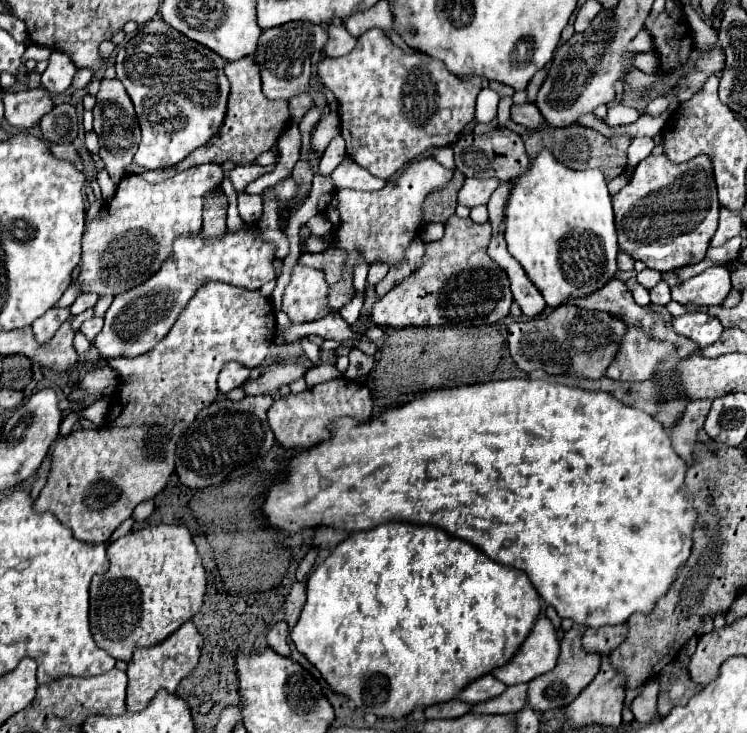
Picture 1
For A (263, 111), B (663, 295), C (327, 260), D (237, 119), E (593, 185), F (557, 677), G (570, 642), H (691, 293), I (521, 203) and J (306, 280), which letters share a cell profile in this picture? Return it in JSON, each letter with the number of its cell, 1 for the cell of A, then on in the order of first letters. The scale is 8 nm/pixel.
{"A":1,"B":2,"C":3,"D":1,"E":4,"F":5,"G":5,"H":6,"I":4,"J":7}

